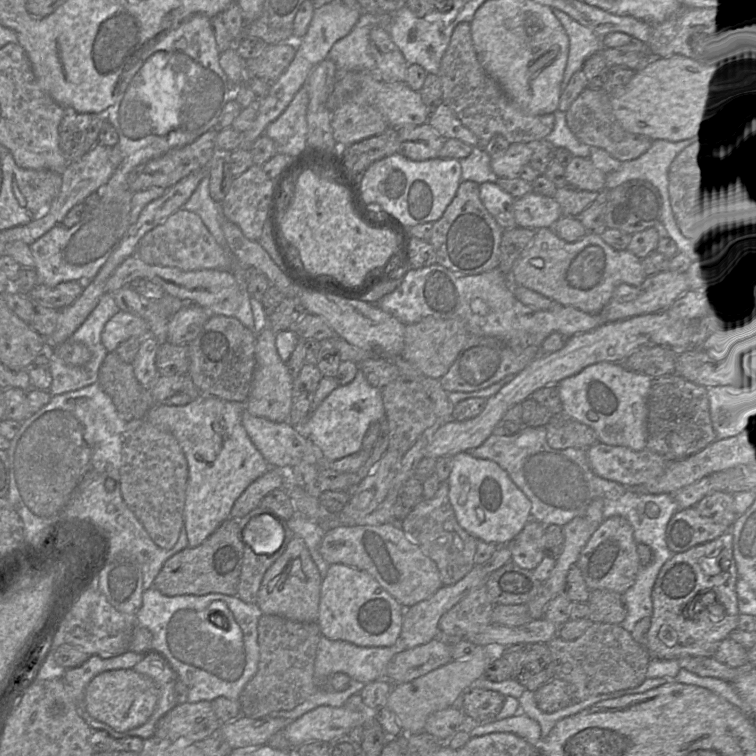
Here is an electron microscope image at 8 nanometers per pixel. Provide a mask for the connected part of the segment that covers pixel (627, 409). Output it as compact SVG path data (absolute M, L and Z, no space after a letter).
M624 362L589 365L558 382L563 414L592 427L600 442L644 450L648 448L648 398L654 378L628 369Z

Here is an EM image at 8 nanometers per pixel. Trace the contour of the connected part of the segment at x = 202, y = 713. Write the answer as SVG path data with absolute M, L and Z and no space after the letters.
M212 701L178 704L158 722L155 736L169 741L180 738L200 742L218 732L220 721Z

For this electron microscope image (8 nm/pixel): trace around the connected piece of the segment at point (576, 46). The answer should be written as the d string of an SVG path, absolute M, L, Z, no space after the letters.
M556 8L552 10L569 37L568 59L562 81L563 91L570 77L582 69L585 60L605 48L604 36L597 35L592 28L576 21L569 14Z

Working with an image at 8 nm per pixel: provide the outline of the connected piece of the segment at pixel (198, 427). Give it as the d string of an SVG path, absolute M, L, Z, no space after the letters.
M201 395L184 406L153 404L145 419L162 431L171 433L178 441L188 465L188 481L183 510L183 522L188 547L194 548L208 538L224 521L230 518L235 501L256 479L271 467L254 446L241 422L245 403L226 401L214 396Z

